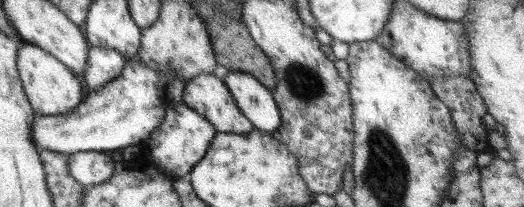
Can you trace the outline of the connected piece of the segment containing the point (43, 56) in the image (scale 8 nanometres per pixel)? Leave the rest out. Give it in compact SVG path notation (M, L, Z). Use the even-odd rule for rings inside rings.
M22 43L16 59L18 73L34 113L45 116L59 116L70 113L83 101L81 81L64 63L37 45Z

